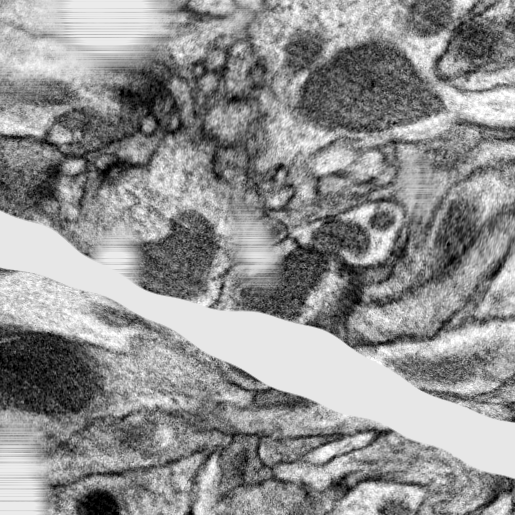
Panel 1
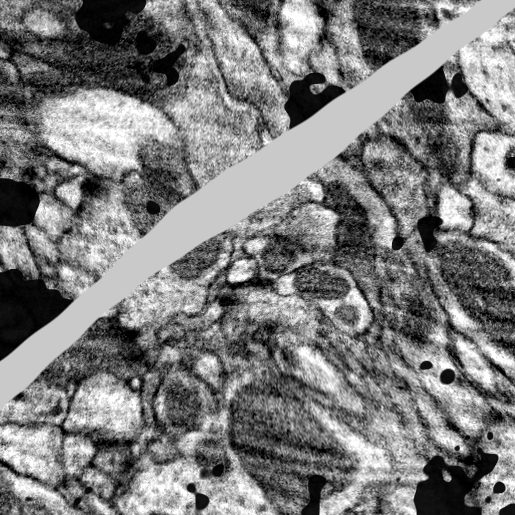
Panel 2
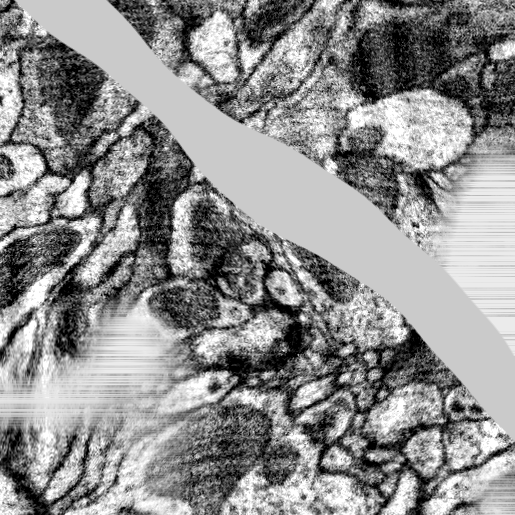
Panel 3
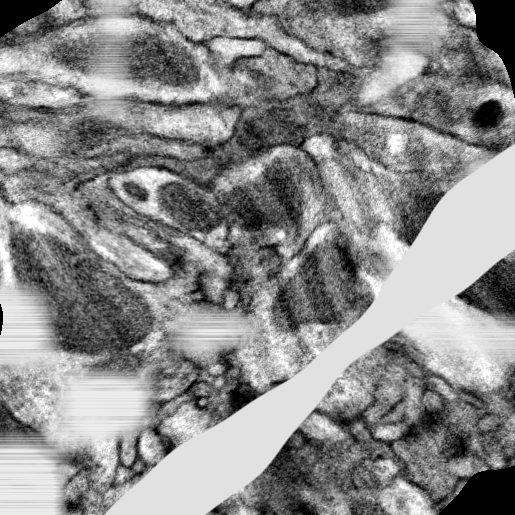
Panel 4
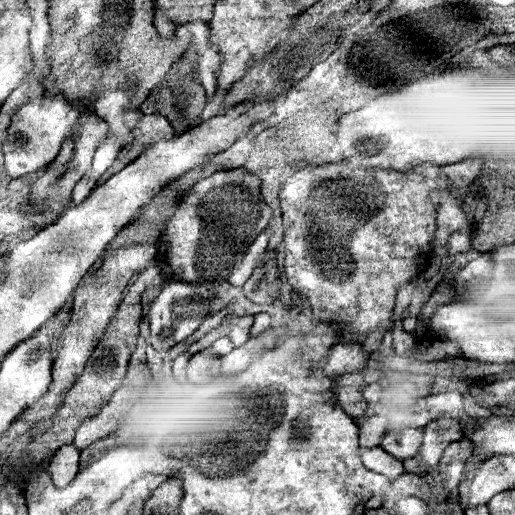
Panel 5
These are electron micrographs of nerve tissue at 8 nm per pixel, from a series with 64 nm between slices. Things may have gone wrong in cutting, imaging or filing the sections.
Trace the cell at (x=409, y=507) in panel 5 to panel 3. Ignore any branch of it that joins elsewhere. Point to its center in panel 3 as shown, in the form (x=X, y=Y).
(x=237, y=484)

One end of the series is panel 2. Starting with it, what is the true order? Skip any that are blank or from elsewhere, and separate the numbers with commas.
2, 3, 4, 1, 5

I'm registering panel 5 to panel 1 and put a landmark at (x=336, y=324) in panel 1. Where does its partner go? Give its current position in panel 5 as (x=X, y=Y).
(x=162, y=217)

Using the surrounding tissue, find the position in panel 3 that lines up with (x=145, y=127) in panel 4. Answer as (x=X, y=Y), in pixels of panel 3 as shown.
(x=90, y=287)

